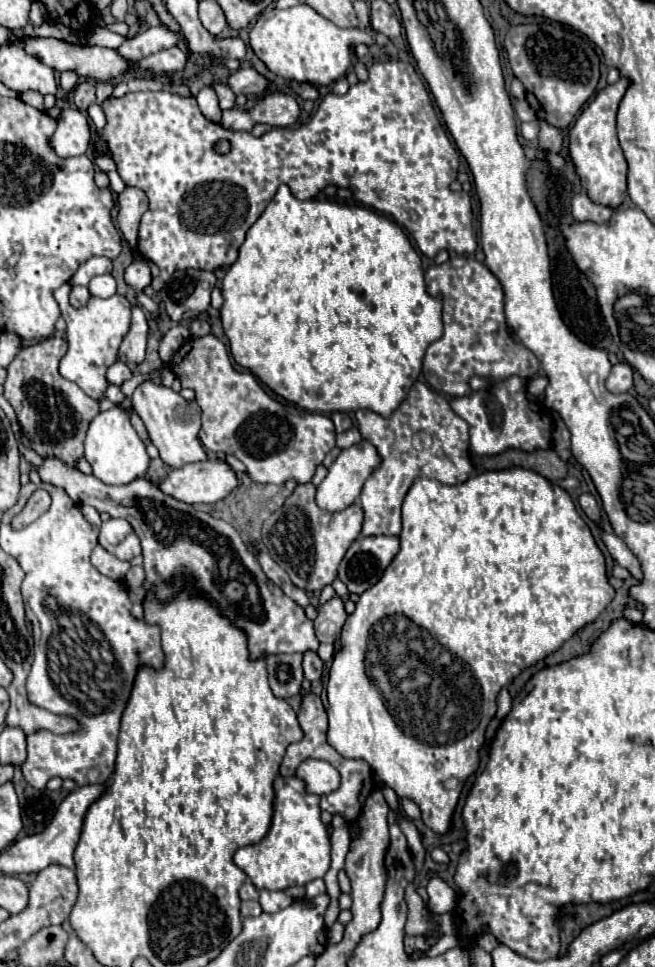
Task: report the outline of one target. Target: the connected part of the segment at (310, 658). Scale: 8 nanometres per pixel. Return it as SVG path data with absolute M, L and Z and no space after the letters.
M307 651L303 655L303 669L305 669L305 677L309 681L317 681L321 677L321 671L323 671L323 661L319 659L317 653Z

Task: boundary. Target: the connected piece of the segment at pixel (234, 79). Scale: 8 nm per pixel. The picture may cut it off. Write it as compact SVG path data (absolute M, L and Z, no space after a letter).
M242 67L229 77L229 87L235 95L261 95L271 87L271 81L251 67Z

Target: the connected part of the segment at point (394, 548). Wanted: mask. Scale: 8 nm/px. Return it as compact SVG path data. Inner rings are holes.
M361 535L347 549L339 565L339 579L347 585L351 593L361 595L381 579L383 571L397 553L399 553L397 537Z

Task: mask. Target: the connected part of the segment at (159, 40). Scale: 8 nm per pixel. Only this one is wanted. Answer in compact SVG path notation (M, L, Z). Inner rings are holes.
M160 25L141 31L133 39L127 39L117 51L127 59L137 61L145 55L151 55L151 53L163 51L167 47L173 47L173 45L177 45L177 41L179 41L177 35L169 33L165 27Z

